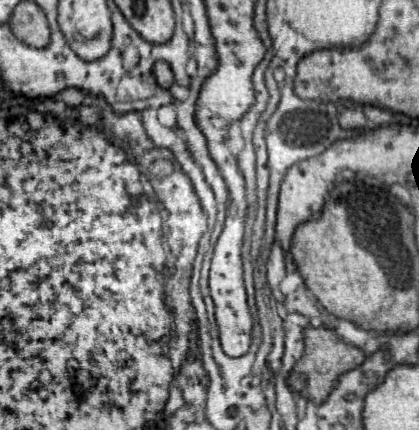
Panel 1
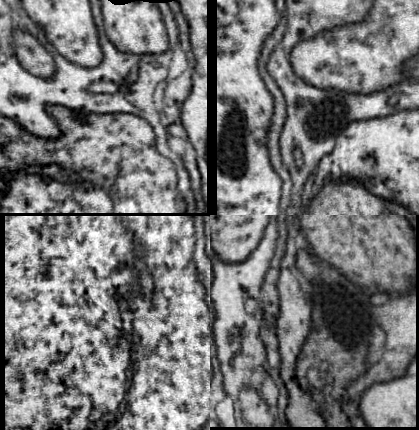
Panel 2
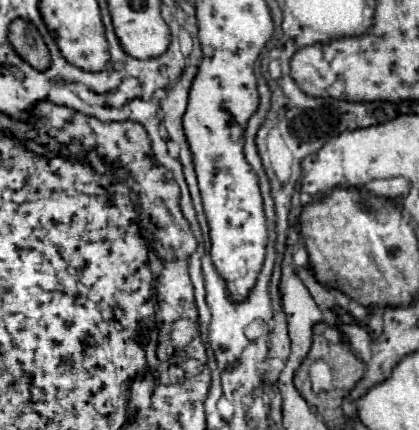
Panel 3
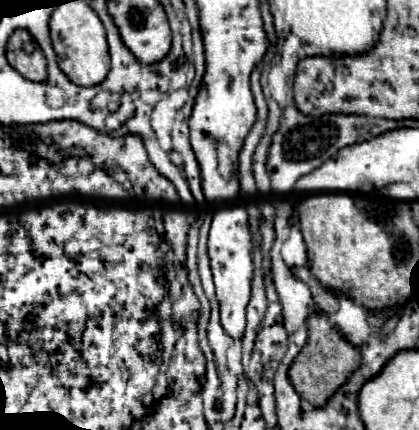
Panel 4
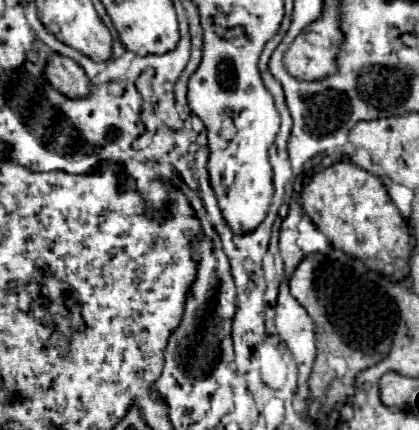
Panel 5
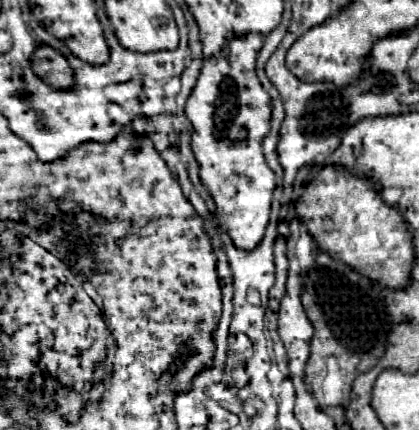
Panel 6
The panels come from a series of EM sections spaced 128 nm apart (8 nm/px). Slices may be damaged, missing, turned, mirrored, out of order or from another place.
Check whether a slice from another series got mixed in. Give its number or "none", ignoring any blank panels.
none

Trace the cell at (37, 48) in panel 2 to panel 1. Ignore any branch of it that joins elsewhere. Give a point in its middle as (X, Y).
(29, 22)

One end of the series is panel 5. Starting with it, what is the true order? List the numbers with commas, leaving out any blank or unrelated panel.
5, 6, 2, 3, 4, 1

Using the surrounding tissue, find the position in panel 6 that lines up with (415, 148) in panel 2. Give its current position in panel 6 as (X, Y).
(415, 153)

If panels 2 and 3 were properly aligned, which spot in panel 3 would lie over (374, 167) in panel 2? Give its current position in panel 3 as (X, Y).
(373, 172)

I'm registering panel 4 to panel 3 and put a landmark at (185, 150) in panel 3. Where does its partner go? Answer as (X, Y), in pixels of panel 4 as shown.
(187, 170)

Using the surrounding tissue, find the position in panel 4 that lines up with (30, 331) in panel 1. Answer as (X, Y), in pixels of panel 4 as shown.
(26, 318)

